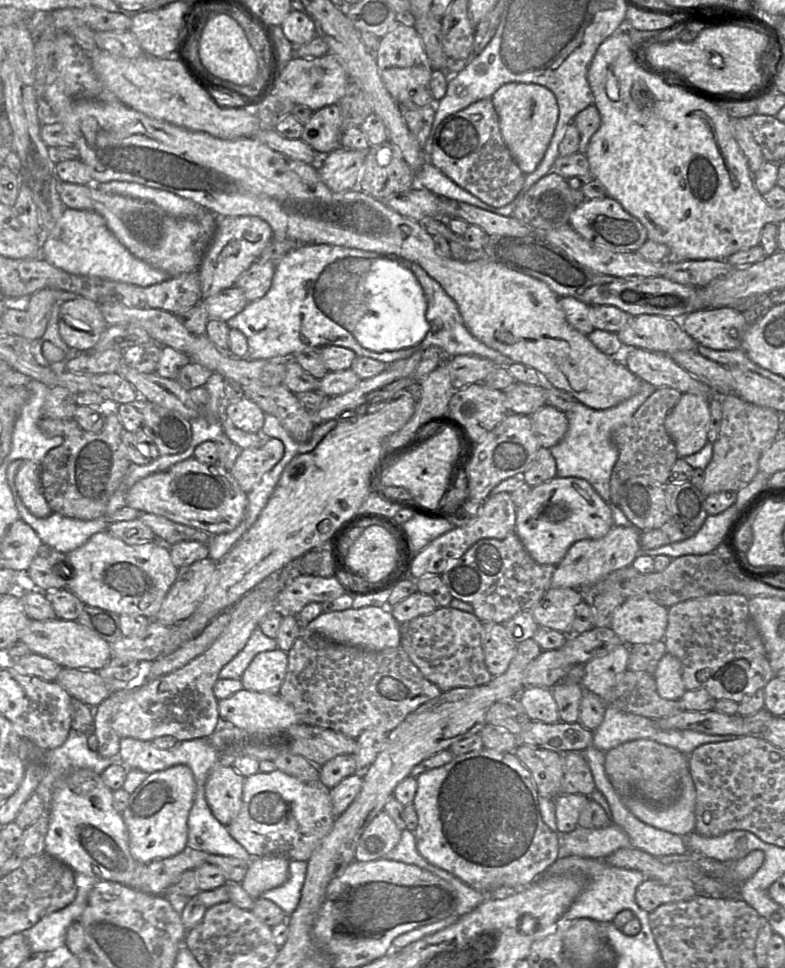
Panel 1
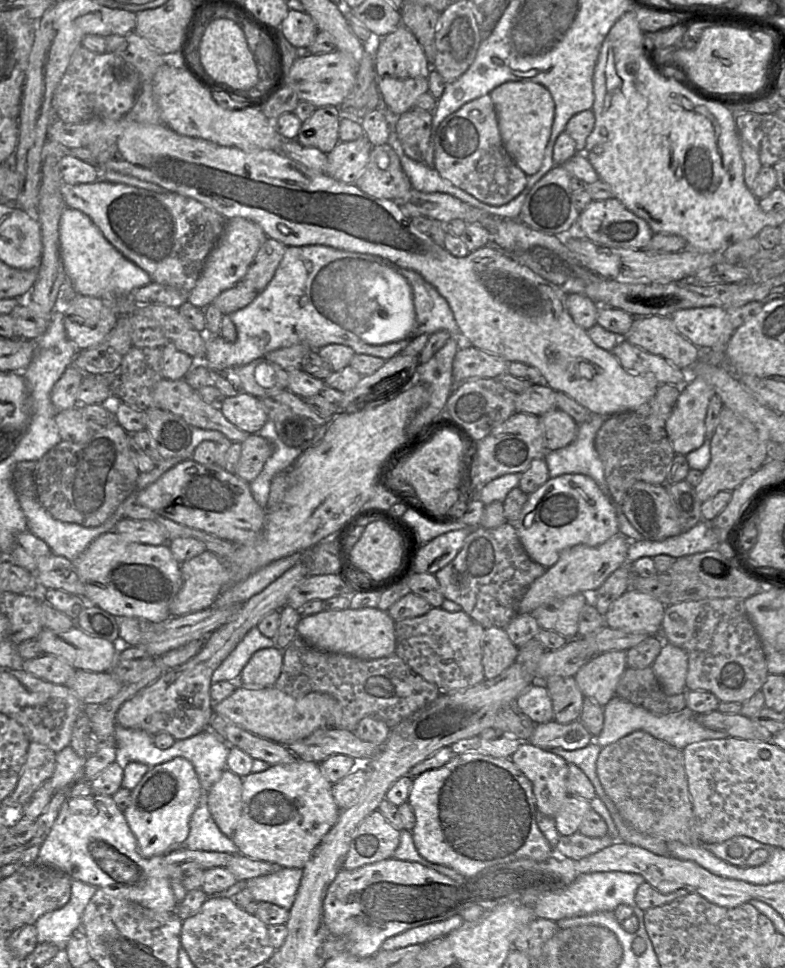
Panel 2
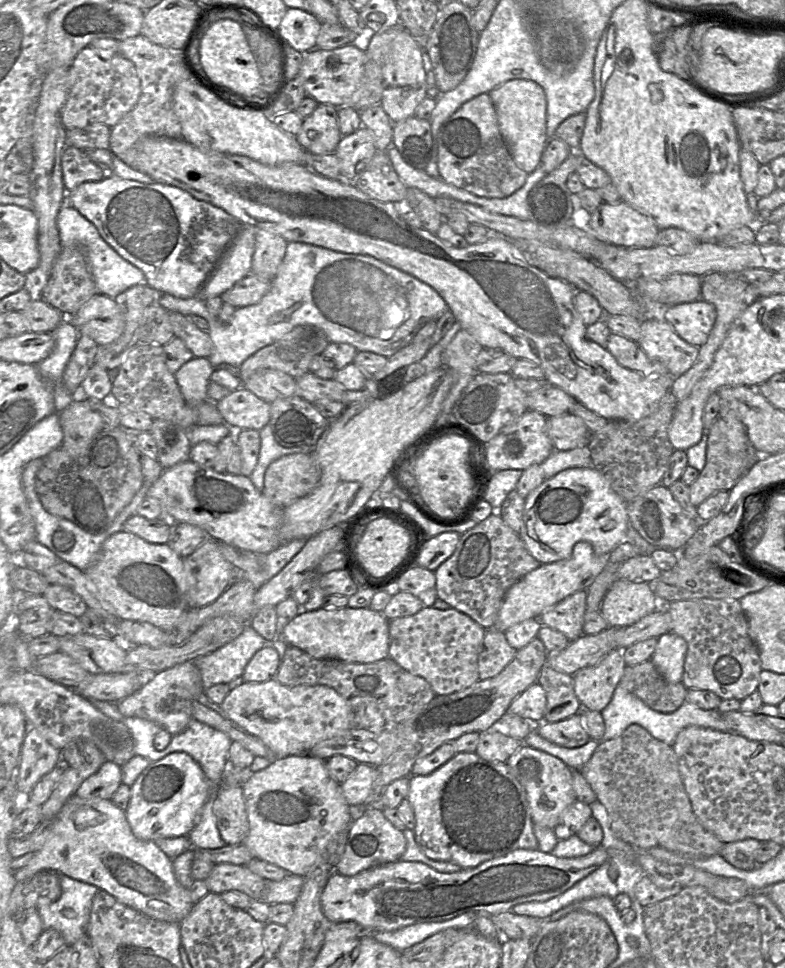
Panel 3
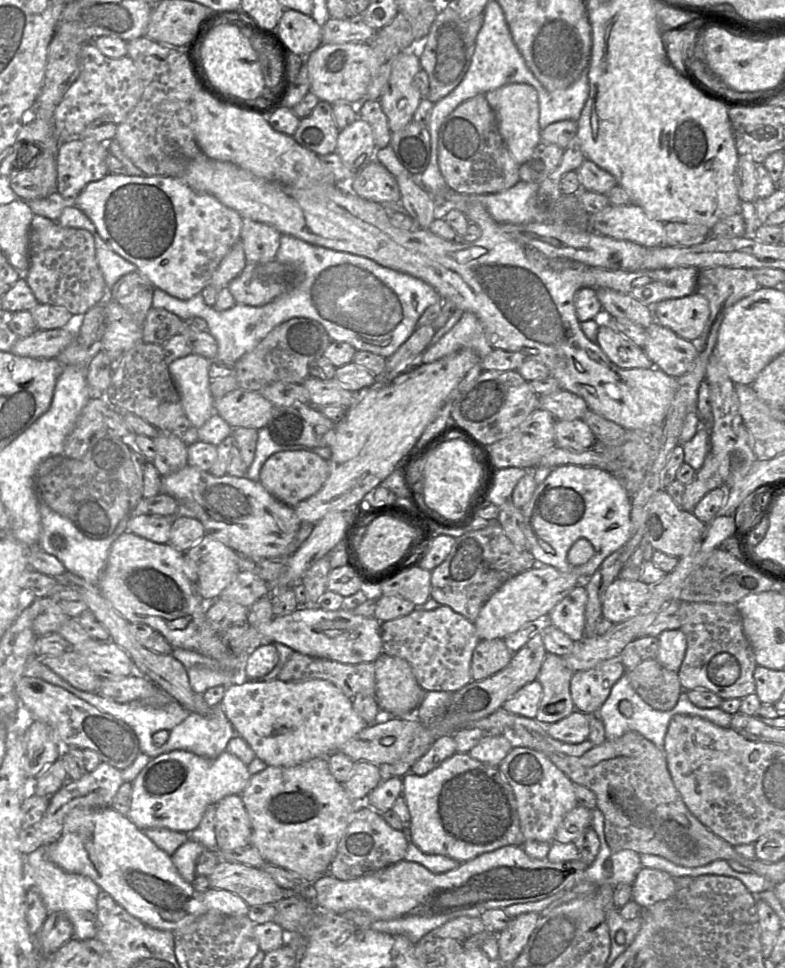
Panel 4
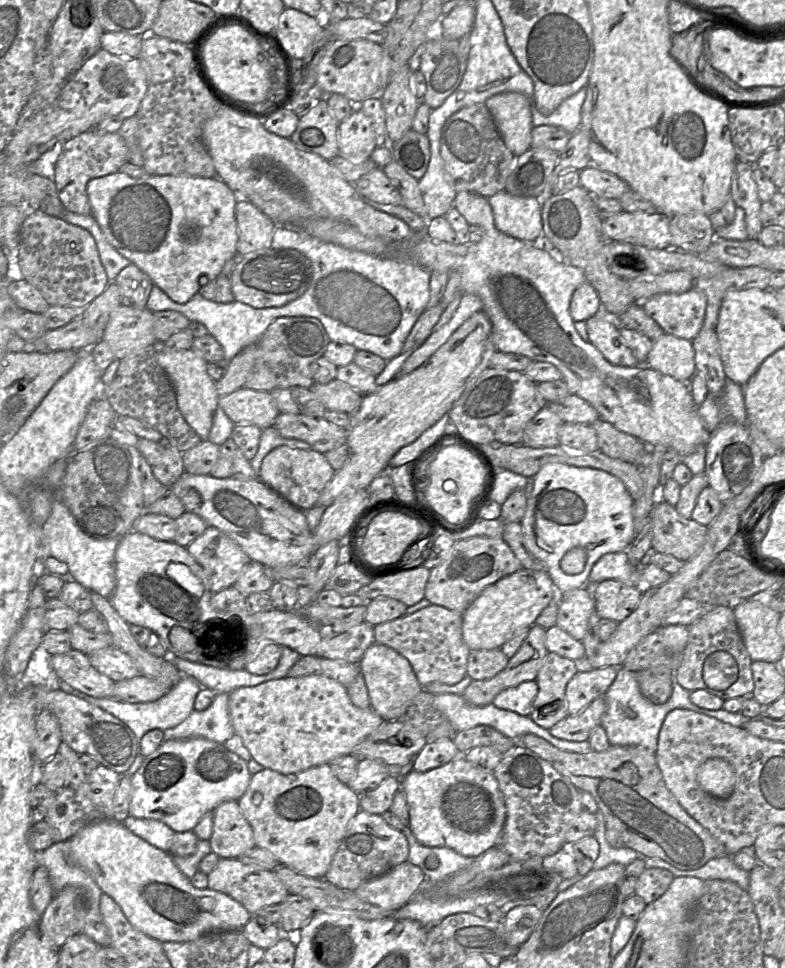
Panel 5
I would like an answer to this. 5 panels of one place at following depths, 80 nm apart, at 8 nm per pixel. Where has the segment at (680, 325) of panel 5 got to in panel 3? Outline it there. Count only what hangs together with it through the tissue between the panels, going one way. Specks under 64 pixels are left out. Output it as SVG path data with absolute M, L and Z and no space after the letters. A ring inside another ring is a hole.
M702 298L679 303L656 312L686 342L700 347L706 343L716 320L715 307Z

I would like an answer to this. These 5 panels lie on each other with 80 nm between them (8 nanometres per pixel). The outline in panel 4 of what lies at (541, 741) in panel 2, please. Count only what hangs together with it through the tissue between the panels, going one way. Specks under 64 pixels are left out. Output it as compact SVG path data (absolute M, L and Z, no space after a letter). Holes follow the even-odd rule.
M575 710L566 718L544 726L552 738L569 744L579 744L588 739L591 716L598 715L589 715Z

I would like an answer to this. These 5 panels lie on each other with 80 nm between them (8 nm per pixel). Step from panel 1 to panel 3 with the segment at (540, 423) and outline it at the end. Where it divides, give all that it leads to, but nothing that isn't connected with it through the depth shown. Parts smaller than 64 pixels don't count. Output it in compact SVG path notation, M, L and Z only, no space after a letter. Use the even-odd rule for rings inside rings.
M571 413L548 417L547 433L556 451L588 446L592 434L584 421Z

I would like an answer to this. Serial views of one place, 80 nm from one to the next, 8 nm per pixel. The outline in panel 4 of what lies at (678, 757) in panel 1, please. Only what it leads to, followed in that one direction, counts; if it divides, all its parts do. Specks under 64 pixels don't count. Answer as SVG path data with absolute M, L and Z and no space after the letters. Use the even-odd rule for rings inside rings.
M515 725L513 731L517 745L542 752L575 785L582 785L595 794L596 807L604 815L605 839L612 851L633 850L638 854L657 855L683 867L701 867L715 860L728 861L738 856L734 846L711 832L689 811L672 781L664 751L640 733L629 731L618 739L606 739L601 745L576 757L556 750L539 733L522 725Z

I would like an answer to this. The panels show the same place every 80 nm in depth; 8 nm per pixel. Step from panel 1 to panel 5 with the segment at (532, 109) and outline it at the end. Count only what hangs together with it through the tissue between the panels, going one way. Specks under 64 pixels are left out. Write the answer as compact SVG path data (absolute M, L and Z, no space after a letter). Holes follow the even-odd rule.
M503 92L490 97L485 104L509 151L518 157L529 150L534 127L530 100L520 93Z

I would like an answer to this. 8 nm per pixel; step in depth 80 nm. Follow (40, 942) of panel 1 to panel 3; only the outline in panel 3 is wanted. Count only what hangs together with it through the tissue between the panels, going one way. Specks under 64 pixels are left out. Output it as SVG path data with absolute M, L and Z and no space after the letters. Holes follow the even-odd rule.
M59 874L61 897L38 907L43 930L58 931L66 945L72 945L86 934L94 896L99 888Z

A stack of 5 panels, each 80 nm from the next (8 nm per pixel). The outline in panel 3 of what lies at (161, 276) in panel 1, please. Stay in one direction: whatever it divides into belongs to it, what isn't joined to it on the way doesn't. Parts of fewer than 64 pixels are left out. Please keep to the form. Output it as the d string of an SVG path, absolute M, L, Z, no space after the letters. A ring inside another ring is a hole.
M71 205L62 207L57 216L57 228L62 247L77 246L83 249L97 293L114 299L128 288L145 282L143 272L123 259L100 236L97 228Z

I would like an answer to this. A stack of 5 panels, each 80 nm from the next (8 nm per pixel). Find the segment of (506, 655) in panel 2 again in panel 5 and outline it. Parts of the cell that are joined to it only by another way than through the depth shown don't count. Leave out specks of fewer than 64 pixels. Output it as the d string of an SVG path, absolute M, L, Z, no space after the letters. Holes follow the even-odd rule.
M500 648L490 650L471 650L467 663L467 676L472 680L487 680L502 671L509 658Z

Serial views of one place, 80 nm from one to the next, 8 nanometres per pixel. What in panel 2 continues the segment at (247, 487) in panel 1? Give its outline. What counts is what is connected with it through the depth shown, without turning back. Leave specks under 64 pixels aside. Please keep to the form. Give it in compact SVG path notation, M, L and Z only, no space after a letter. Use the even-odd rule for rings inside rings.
M252 433L240 445L241 454L235 475L250 483L259 475L273 453L273 444L258 433Z

